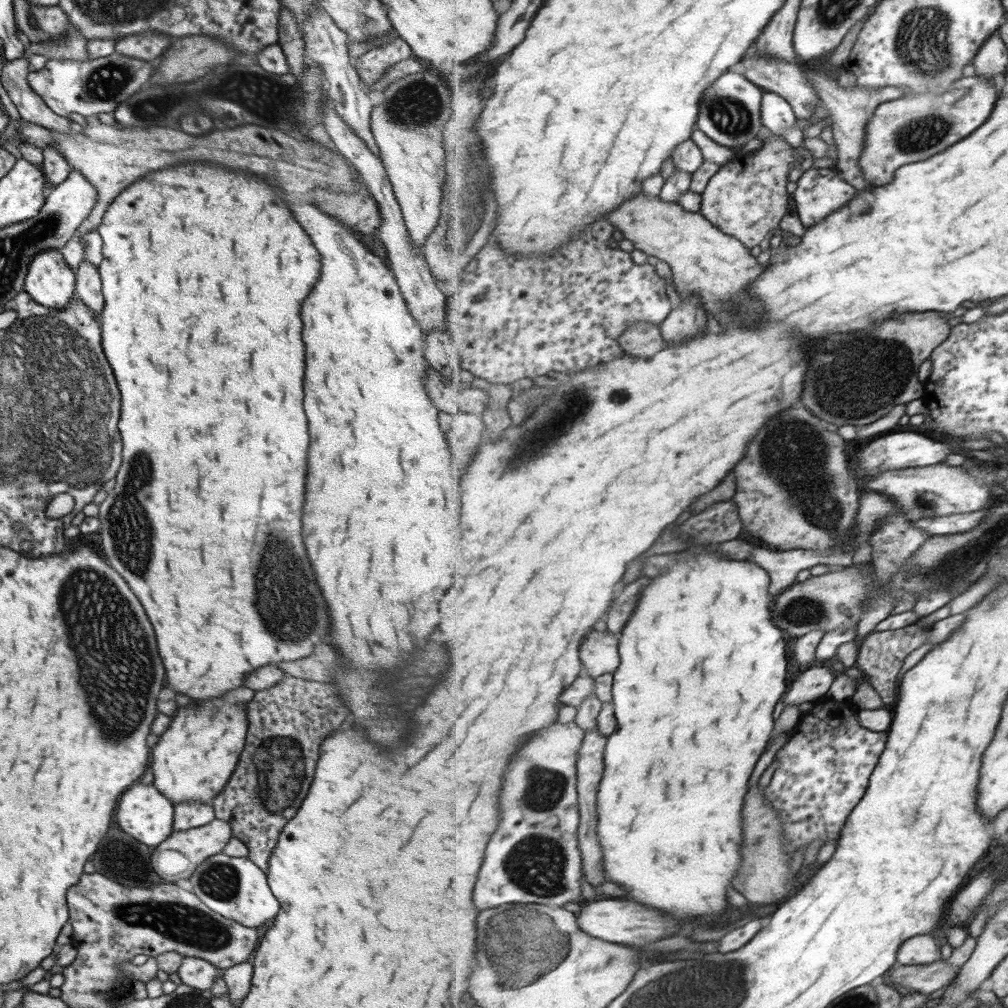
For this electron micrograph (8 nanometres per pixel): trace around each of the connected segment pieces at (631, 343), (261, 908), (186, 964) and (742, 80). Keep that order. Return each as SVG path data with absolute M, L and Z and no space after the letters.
M637 322L635 326L627 329L619 341L627 354L635 357L645 356L645 358L662 352L667 344L660 326L649 324L649 322Z
M214 854L196 866L188 880L191 883L191 892L209 910L247 928L255 929L263 922L273 920L279 910L279 903L267 885L266 873L257 868L247 857Z
M182 957L176 973L181 984L197 990L209 990L215 978L222 978L222 971L202 958Z
M742 71L723 73L713 86L706 90L705 98L698 116L698 128L726 147L734 148L739 144L747 144L762 134L762 98L765 90L746 77Z

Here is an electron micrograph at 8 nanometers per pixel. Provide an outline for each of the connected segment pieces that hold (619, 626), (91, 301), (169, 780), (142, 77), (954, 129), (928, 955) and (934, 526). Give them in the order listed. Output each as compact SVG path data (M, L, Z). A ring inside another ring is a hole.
M635 582L629 584L629 586L621 586L621 590L618 590L615 594L613 604L606 616L608 630L613 633L621 633L625 628L626 622L635 612L637 602L639 602L639 588L635 586Z
M79 262L74 272L74 297L94 312L97 322L100 322L100 312L103 306L103 298L100 288L98 268L91 266L89 262Z
M237 688L223 694L221 698L213 698L207 702L191 704L187 708L177 710L169 728L159 736L159 742L151 748L151 764L149 764L151 775L153 775L153 787L173 805L190 800L195 803L211 804L212 799L225 787L239 761L239 754L245 746L247 721L244 706L253 698L253 695L254 690L250 688Z
M109 54L85 62L62 61L51 58L43 65L41 72L27 73L27 82L31 90L43 99L55 114L68 118L68 114L81 114L88 121L95 121L97 114L112 110L127 100L131 94L139 91L154 73L157 61L137 60L121 54Z
M975 74L955 81L953 90L947 90L947 94L921 93L880 104L870 118L866 148L859 164L865 177L877 187L889 184L902 166L934 157L981 129L999 100L998 83Z
M919 934L906 940L898 952L901 965L931 964L943 960L942 946L931 934Z
M981 509L972 513L938 516L918 521L913 520L912 525L922 528L925 532L930 532L931 534L952 535L974 529L986 519L987 515L987 509Z

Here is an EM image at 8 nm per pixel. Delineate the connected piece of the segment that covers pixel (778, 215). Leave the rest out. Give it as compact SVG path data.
M773 133L754 153L738 153L733 160L720 167L702 192L701 214L706 215L715 226L734 235L747 248L759 246L771 230L780 228L782 220L789 215L791 198L787 192L789 172L800 166L804 159L798 157L794 146Z

